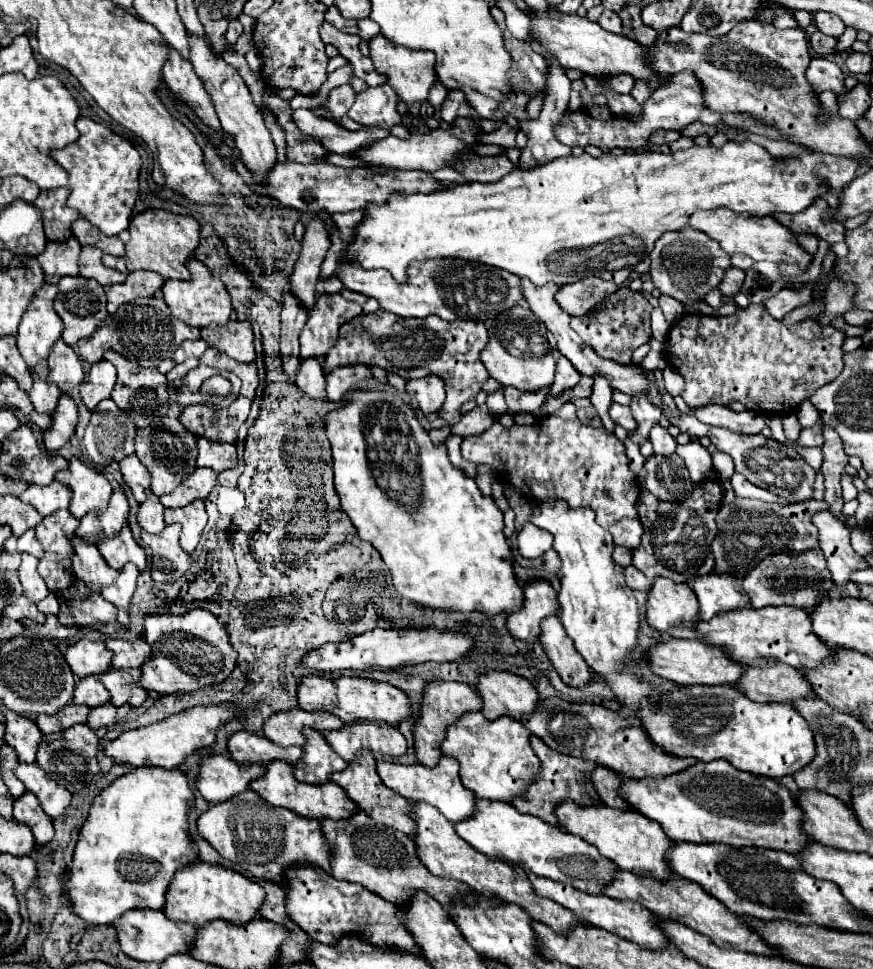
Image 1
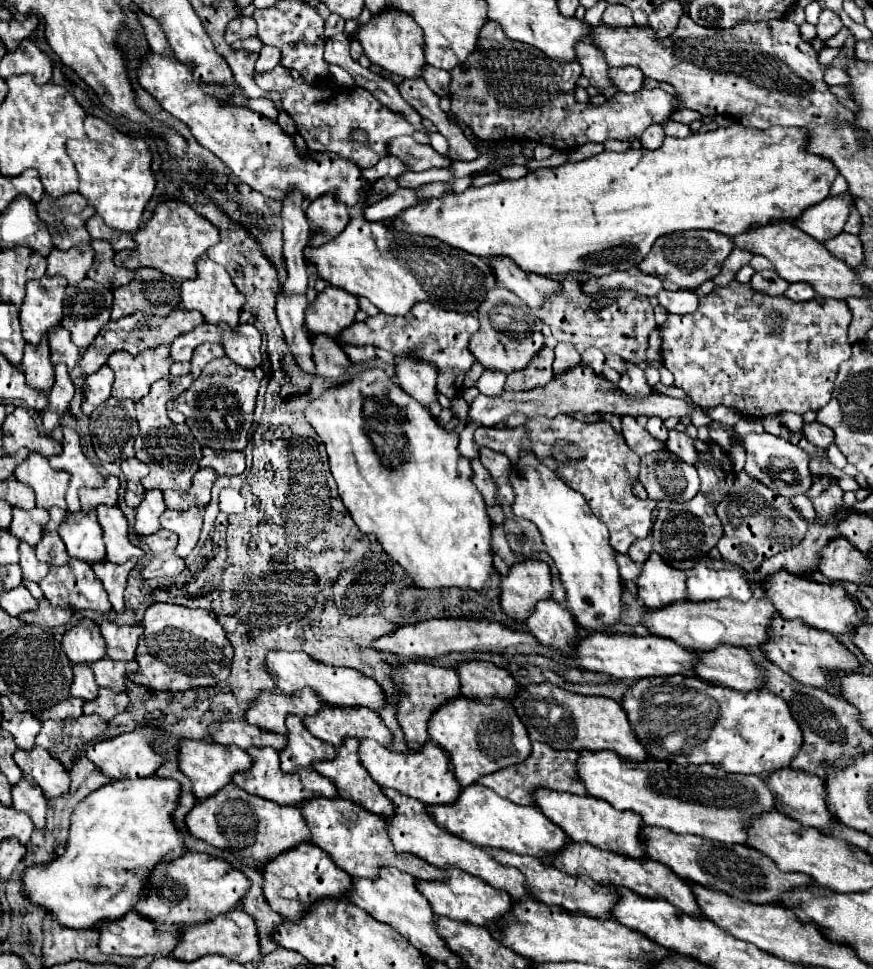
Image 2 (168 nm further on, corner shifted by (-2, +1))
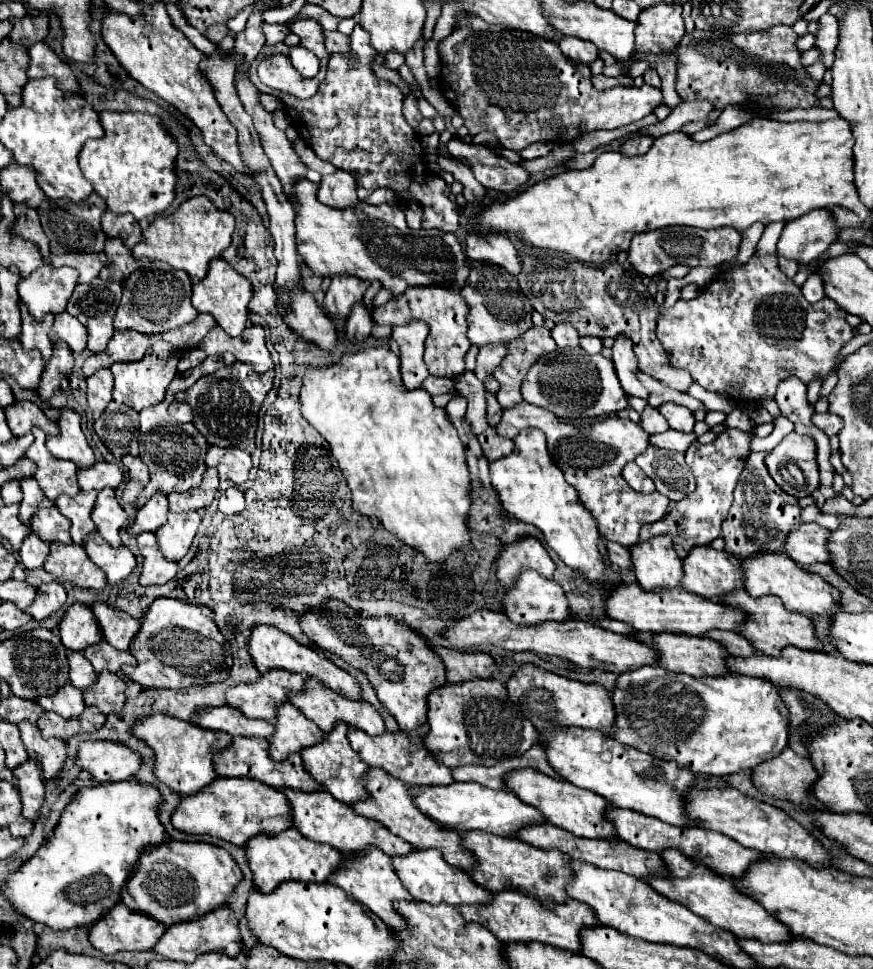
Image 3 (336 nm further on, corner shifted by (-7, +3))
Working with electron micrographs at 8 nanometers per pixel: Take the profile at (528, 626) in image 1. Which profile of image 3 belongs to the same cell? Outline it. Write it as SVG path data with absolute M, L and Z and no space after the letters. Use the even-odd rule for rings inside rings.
M522 537L514 545L504 545L496 567L496 575L504 587L512 587L524 569L534 569L548 579L554 573L554 561L536 537Z

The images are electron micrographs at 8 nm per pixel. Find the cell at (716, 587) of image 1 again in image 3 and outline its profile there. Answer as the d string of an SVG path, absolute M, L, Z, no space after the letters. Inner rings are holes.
M698 545L698 549L692 549L690 557L682 561L684 577L680 587L708 599L720 599L726 593L744 589L742 571L736 561L740 559L726 551L716 551L710 545Z

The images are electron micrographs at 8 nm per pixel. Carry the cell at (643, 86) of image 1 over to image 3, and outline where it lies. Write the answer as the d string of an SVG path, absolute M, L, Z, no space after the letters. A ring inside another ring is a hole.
M668 55L668 57L662 57L660 63L656 65L656 71L662 79L662 93L666 101L664 103L672 109L682 102L674 87L676 85L676 63L678 63L678 57Z

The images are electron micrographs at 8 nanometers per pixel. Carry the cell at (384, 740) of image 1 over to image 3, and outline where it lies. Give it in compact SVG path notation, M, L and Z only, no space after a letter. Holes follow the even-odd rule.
M308 677L306 679L306 685L302 689L302 693L290 693L290 703L296 705L310 721L314 721L324 733L330 733L332 727L338 723L338 721L344 721L348 725L354 725L354 727L360 727L362 731L366 731L368 735L382 735L386 731L384 727L384 719L380 717L380 713L366 701L350 701L334 691L330 691L326 685L322 685L316 677Z

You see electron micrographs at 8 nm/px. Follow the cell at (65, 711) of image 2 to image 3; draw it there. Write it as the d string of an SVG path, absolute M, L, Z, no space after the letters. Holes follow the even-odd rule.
M66 685L66 689L58 689L54 697L42 697L42 701L36 701L42 705L46 711L54 711L62 717L78 717L84 711L84 699L82 691L74 689L74 685Z

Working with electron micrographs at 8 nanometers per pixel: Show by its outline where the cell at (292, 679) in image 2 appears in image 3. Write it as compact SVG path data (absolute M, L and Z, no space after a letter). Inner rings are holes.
M256 625L256 627L252 627L250 639L248 639L248 653L250 653L254 665L260 673L266 673L268 669L280 667L280 669L288 669L288 671L300 673L300 675L314 675L324 685L328 685L332 691L342 693L348 699L356 699L356 701L360 699L360 687L358 687L358 683L352 675L348 675L344 669L336 667L326 655L316 653L312 647L298 645L298 641L294 641L294 637L290 637L284 631L278 631L278 627L274 627L274 625Z

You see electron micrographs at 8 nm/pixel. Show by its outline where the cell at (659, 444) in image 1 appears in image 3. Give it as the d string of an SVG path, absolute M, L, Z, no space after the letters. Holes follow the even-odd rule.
M650 405L644 407L644 411L640 413L640 425L648 435L656 435L656 433L664 433L668 431L668 423L666 419Z

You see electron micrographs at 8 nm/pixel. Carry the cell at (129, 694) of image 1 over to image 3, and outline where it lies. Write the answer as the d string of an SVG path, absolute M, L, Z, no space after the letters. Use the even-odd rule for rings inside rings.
M106 639L98 641L98 645L88 645L84 649L84 655L88 657L88 661L92 663L94 671L102 671L102 669L108 669L112 673L118 673L120 667L122 667L122 661L120 661L120 651L116 651Z

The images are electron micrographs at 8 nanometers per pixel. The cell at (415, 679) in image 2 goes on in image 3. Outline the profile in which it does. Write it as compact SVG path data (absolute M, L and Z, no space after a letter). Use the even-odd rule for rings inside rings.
M328 599L316 607L310 607L300 615L298 623L316 647L366 673L380 703L398 721L402 731L410 733L418 725L426 723L426 697L432 689L444 685L446 677L444 663L434 651L430 651L426 641L420 639L414 629L388 615L364 615L338 599Z

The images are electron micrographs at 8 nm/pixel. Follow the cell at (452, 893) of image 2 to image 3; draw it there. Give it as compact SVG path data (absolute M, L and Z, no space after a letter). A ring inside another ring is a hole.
M414 849L414 853L406 853L406 857L394 857L392 867L402 881L402 885L408 889L408 893L426 903L450 903L450 905L482 905L492 897L490 891L476 885L466 873L458 867L452 867L444 861L442 853L438 849Z

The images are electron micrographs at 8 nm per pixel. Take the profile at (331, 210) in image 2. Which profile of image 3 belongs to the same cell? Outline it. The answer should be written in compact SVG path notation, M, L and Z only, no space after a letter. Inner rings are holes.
M336 171L334 175L324 175L318 189L318 199L324 205L346 209L354 207L360 199L356 197L356 181L348 171Z

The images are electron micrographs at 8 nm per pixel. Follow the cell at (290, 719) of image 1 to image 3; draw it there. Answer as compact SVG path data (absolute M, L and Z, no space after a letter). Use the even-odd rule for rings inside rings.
M274 669L262 673L254 683L242 683L226 691L226 703L234 709L240 709L250 719L264 719L274 723L278 703L286 701L286 695L292 691L302 691L304 677L298 673L286 673Z

